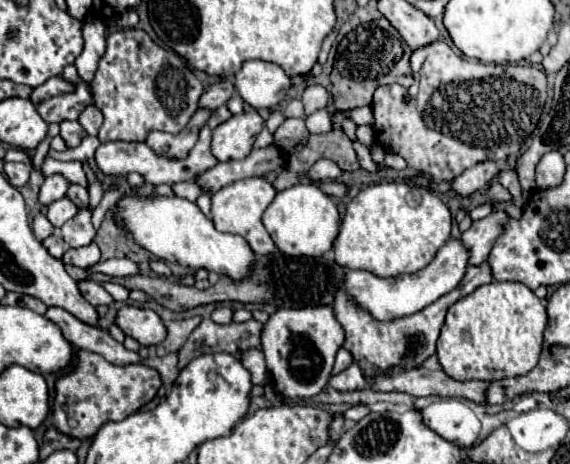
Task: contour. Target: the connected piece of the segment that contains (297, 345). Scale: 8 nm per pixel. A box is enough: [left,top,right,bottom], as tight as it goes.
[261,306,345,398]

